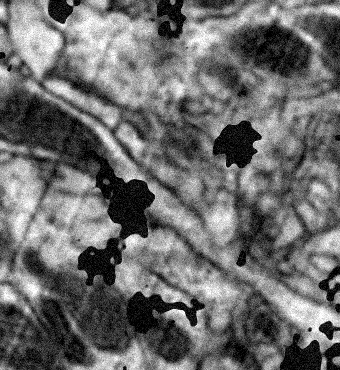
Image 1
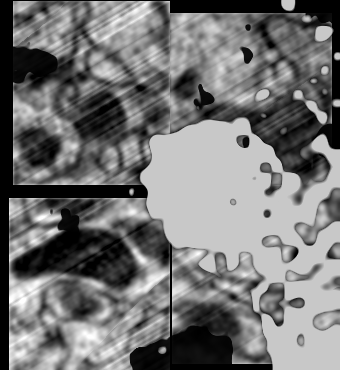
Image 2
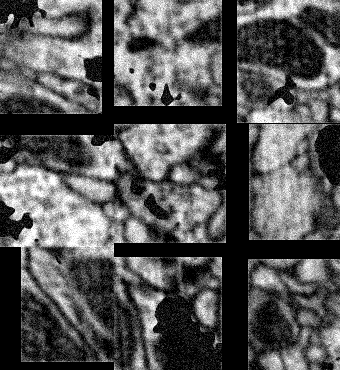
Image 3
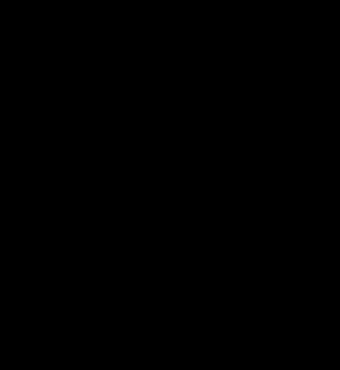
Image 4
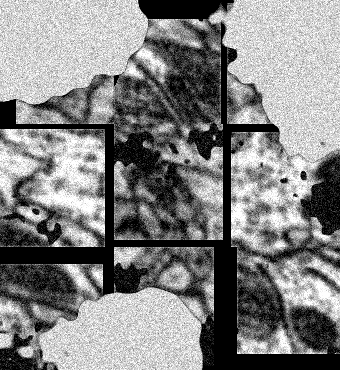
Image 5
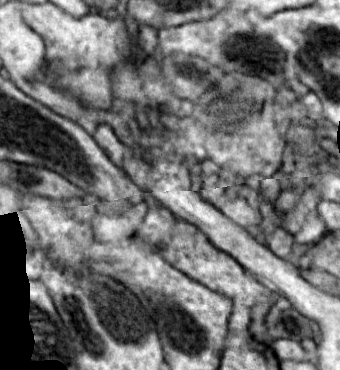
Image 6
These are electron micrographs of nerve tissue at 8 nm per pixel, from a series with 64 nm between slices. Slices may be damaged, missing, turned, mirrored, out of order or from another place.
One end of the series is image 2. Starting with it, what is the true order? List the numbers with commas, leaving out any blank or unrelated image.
2, 3, 5, 1, 6

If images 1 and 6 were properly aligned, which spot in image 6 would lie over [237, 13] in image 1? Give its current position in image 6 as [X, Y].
[216, 17]

